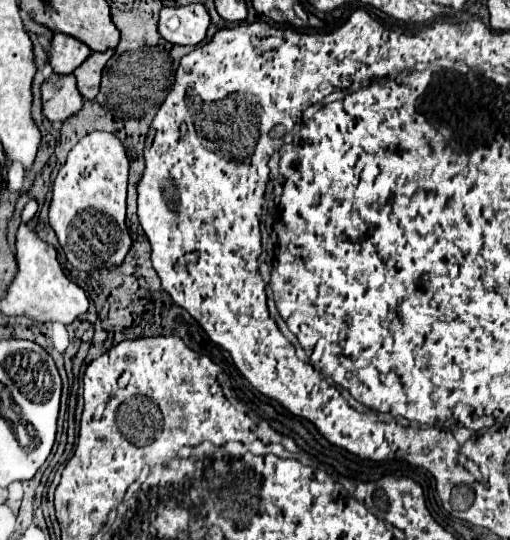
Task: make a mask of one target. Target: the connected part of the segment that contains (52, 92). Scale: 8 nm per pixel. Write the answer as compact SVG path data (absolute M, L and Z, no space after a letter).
M58 76L48 78L42 86L44 114L50 122L64 122L82 110L84 98L76 86L76 78Z

